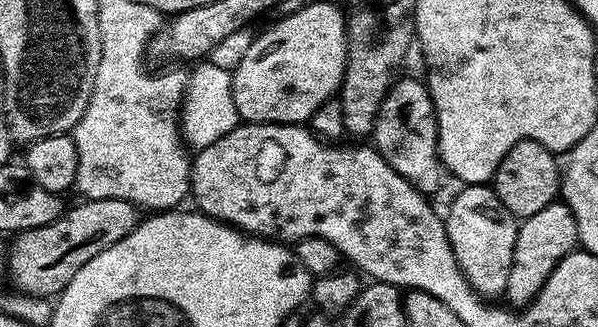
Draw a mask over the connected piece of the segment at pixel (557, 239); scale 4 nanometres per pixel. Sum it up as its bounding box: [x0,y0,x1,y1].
[505,201,578,309]

